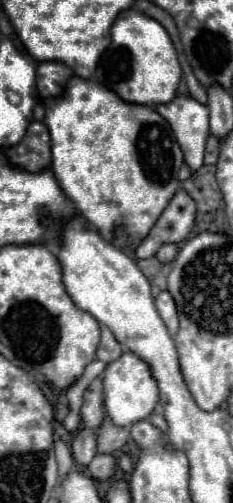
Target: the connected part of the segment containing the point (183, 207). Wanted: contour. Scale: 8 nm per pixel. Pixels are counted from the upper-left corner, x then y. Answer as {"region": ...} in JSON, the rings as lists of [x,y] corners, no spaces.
{"region":[[[177,189],[161,217],[155,221],[145,239],[139,241],[135,253],[139,259],[153,257],[163,243],[181,243],[193,229],[195,201],[185,189]]]}

